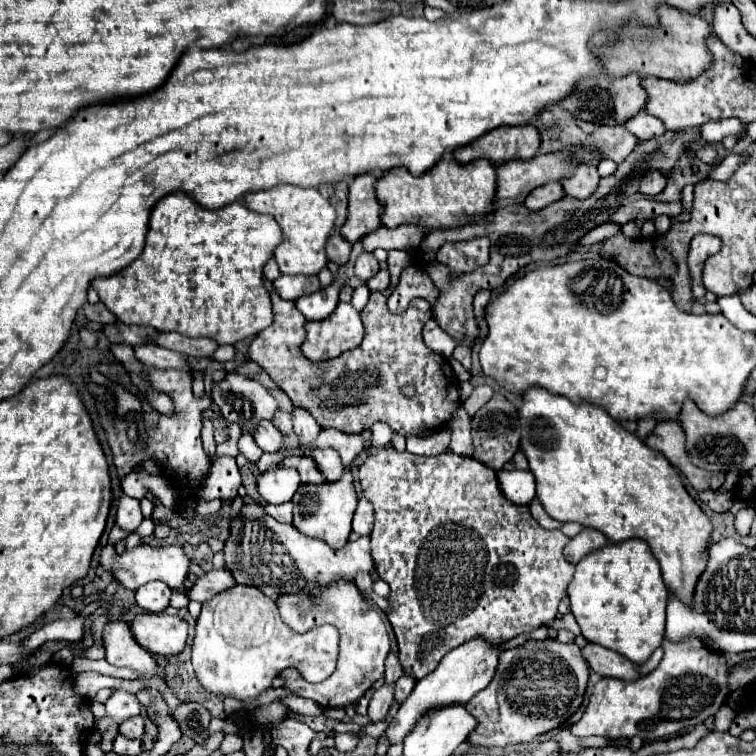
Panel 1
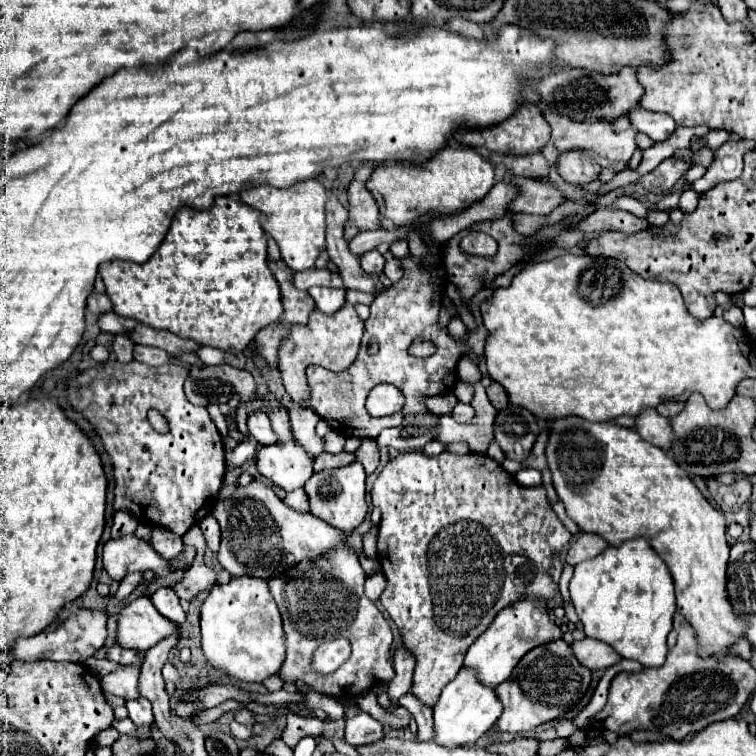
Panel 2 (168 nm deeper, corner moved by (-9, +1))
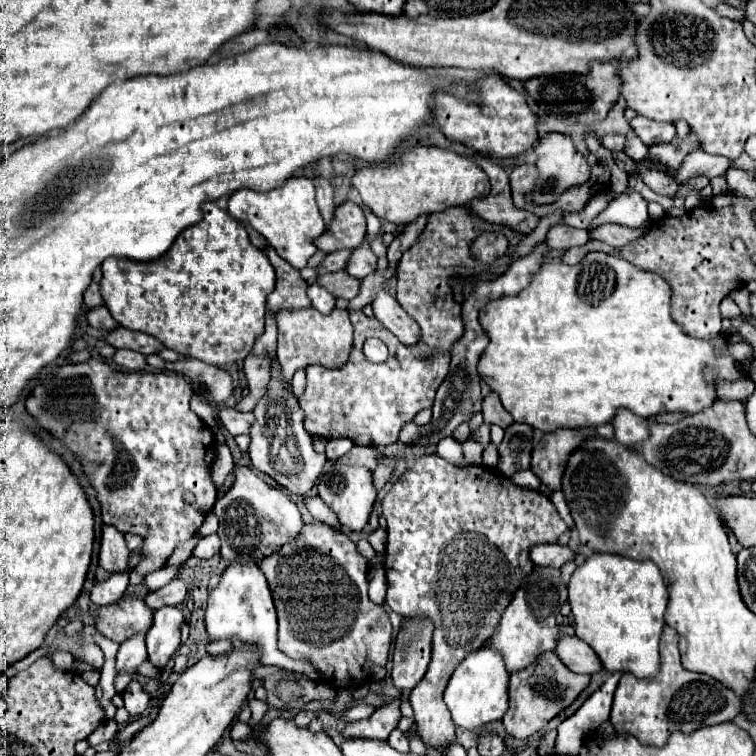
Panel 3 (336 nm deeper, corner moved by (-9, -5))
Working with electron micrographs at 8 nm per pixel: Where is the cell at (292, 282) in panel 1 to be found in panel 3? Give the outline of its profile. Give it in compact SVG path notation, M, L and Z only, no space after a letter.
M333 271L325 273L315 279L315 283L323 289L327 289L335 299L353 299L359 293L359 279L353 279L347 275L347 271Z

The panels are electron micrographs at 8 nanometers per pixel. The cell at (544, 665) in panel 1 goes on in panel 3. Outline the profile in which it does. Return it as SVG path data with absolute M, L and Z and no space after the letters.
M543 653L529 667L511 673L509 679L509 709L503 715L503 725L507 733L515 739L527 739L543 729L553 717L565 711L579 693L589 685L589 675L579 675L569 671L555 653Z

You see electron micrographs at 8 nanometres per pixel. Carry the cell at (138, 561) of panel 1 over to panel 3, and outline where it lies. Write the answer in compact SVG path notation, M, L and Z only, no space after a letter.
M105 525L103 527L103 539L101 539L101 551L99 551L99 565L107 573L123 573L129 571L129 555L131 551L125 545L123 535L115 529Z

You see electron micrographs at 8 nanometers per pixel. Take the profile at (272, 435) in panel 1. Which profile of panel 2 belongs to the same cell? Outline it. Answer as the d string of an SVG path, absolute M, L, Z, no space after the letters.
M251 411L251 415L247 417L247 429L261 445L277 443L277 435L271 429L271 421L263 411Z

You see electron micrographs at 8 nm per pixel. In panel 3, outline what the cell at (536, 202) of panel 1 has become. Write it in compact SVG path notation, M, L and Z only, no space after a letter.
M465 149L465 155L473 155L491 181L491 193L485 199L477 199L477 203L469 203L469 209L485 221L501 223L501 225L507 225L521 233L531 233L537 227L539 217L535 213L531 213L529 209L515 207L509 177L503 171L503 167L487 161L485 157L477 155L471 149Z

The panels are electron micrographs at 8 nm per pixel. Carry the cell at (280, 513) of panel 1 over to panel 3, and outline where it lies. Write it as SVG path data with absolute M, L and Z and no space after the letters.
M305 497L303 501L305 501L309 513L311 513L317 521L327 523L327 525L331 525L331 527L337 527L337 529L341 531L339 523L337 523L337 517L333 517L333 511L329 511L329 507L327 507L319 497Z

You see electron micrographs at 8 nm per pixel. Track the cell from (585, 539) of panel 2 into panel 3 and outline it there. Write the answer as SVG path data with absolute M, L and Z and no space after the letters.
M545 543L533 549L531 559L535 565L541 567L555 567L561 569L565 563L577 559L577 551L569 549L567 545L559 545L559 543Z

